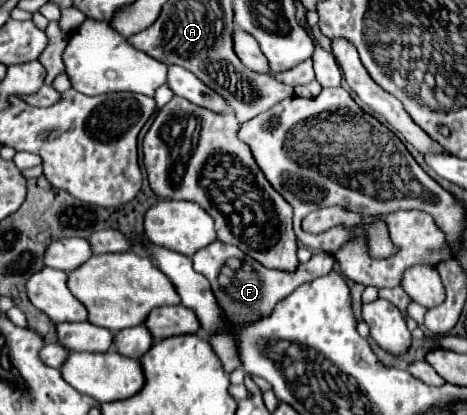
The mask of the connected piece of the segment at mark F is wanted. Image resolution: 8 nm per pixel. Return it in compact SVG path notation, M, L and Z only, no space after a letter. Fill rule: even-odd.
M216 241L202 251L198 251L194 257L194 271L204 275L210 281L210 287L218 299L218 307L226 311L226 319L232 323L254 323L254 319L262 319L262 315L270 315L270 311L286 299L296 287L302 283L308 283L316 277L328 275L332 269L332 257L328 253L316 253L308 263L300 263L294 271L278 271L262 267L256 259L250 259L250 255L242 253L234 245L226 245L222 241Z

